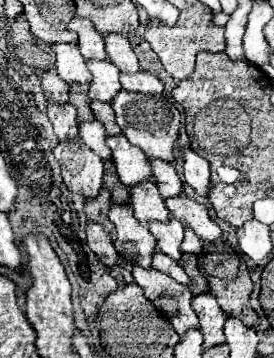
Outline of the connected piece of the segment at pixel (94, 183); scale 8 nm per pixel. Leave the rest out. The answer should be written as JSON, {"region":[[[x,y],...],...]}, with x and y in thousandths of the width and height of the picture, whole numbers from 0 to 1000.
{"region":[[[296,385],[215,397],[193,430],[223,458],[237,520],[310,553],[347,553],[376,520],[376,447]]]}

